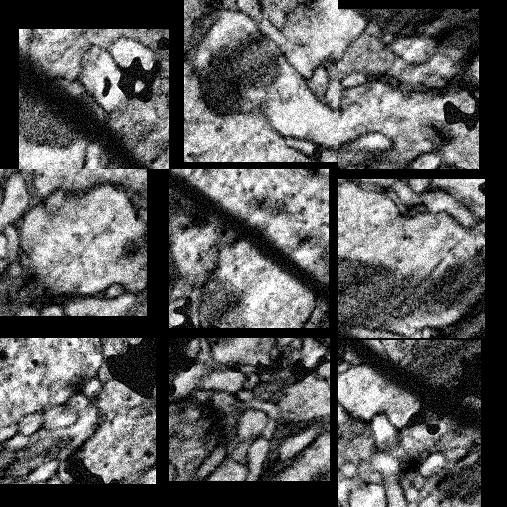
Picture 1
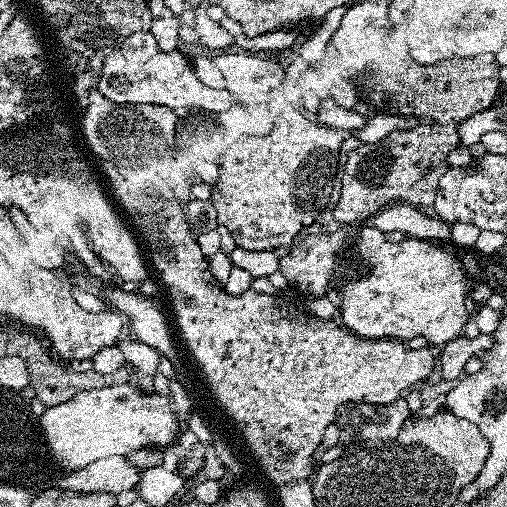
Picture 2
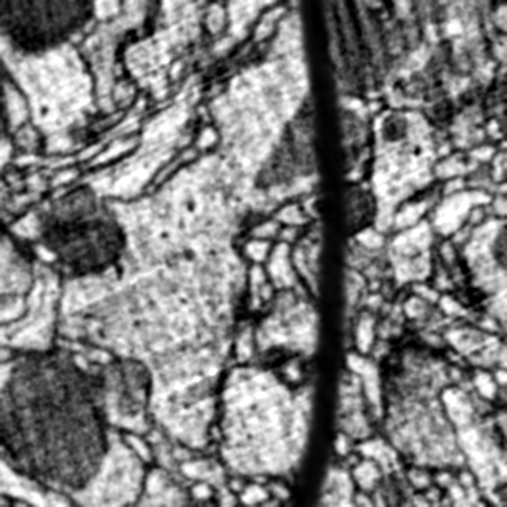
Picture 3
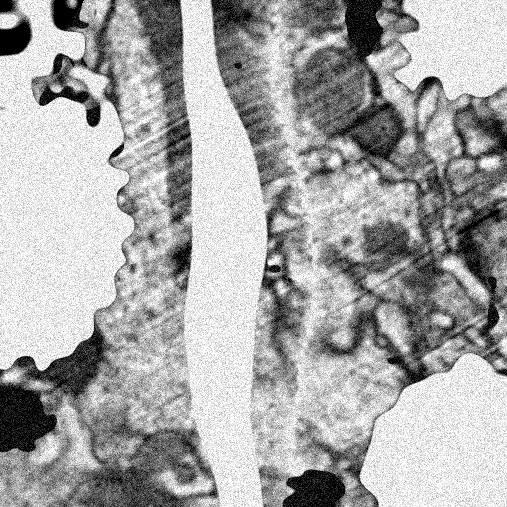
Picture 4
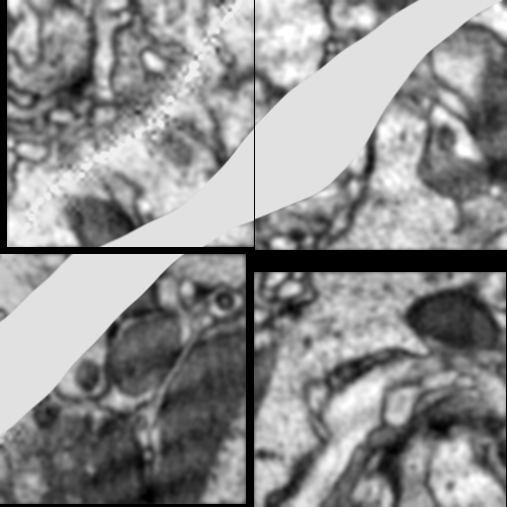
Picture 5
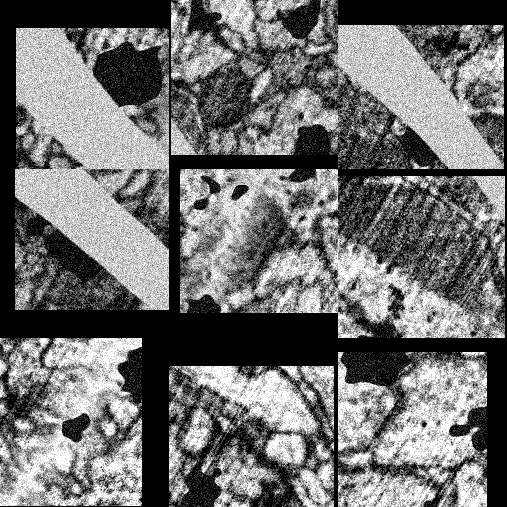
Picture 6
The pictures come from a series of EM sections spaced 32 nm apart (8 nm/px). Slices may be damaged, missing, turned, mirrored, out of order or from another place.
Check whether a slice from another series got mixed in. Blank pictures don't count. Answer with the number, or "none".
none

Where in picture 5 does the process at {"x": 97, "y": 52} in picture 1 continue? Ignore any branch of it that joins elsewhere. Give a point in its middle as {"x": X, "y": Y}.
{"x": 496, "y": 280}

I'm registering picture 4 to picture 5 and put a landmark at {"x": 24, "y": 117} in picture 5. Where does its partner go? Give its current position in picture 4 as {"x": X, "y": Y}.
{"x": 489, "y": 193}

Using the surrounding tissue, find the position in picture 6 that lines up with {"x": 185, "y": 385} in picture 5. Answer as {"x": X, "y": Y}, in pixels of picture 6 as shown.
{"x": 436, "y": 216}

